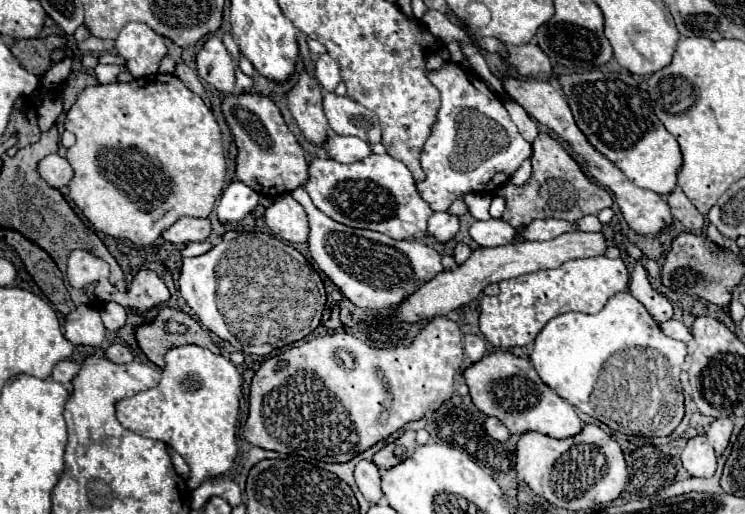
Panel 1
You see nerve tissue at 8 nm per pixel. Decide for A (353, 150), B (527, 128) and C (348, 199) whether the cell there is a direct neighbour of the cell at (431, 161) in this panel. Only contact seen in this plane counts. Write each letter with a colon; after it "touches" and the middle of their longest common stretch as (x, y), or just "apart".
A: apart
B: touches (515, 124)
C: touches (423, 198)

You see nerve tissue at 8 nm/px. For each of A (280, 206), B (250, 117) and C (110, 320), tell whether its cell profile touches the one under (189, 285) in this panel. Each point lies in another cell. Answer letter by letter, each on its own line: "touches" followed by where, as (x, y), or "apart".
A: touches (279, 237)
B: apart
C: apart

